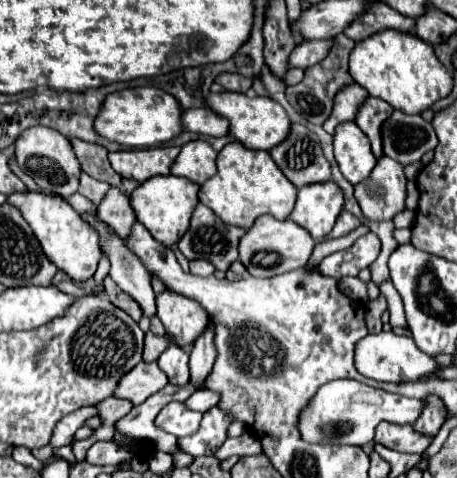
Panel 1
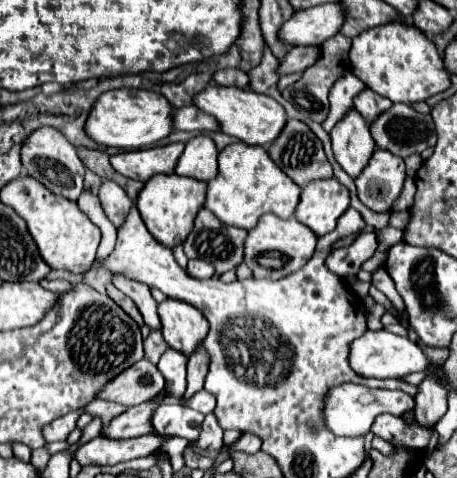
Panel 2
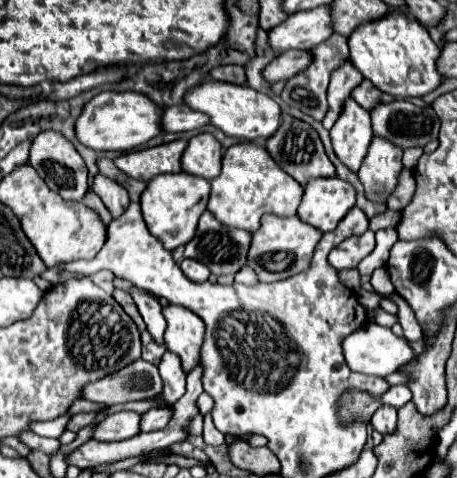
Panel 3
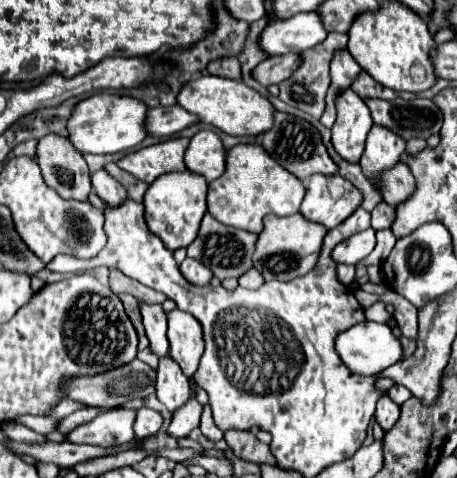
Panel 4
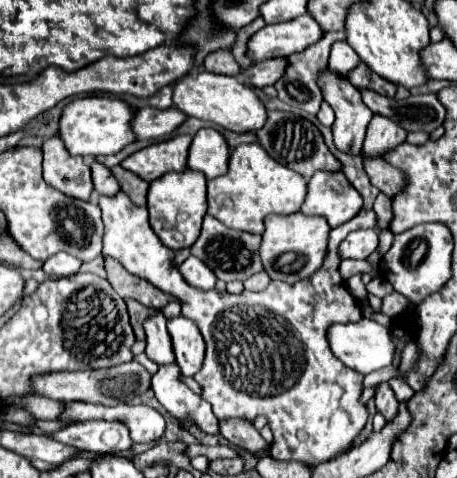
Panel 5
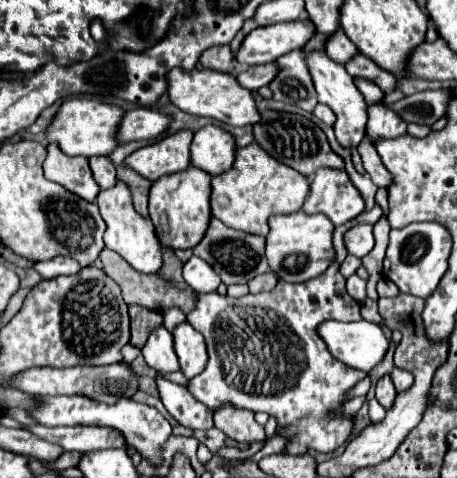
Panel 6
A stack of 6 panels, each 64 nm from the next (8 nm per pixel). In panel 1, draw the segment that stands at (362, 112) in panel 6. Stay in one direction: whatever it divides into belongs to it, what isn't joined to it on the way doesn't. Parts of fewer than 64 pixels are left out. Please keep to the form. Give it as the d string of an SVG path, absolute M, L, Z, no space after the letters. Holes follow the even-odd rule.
M354 120L340 124L336 128L336 132L334 132L334 156L336 156L336 162L342 170L342 174L352 184L358 184L360 180L368 178L370 170L376 164L368 136L360 130L360 126Z

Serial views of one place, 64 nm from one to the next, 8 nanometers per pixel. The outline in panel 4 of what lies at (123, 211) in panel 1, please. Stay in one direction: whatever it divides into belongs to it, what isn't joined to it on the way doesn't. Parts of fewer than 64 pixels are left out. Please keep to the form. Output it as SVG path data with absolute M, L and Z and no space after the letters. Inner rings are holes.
M104 168L94 172L92 174L92 188L94 192L106 202L106 204L120 204L120 200L126 198L126 192L124 192L124 186L120 182L116 182Z

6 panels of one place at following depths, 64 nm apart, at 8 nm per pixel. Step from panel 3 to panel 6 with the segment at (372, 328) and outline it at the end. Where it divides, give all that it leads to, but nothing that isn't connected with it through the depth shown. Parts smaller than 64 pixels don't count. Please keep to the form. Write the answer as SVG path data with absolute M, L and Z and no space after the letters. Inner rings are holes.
M326 320L318 326L318 336L336 360L364 372L370 372L384 358L390 344L380 326L368 320Z

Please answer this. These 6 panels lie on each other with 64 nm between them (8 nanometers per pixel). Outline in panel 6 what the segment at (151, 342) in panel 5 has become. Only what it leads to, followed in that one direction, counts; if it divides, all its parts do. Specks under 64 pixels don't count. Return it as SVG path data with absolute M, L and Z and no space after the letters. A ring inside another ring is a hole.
M158 328L148 336L146 346L142 348L146 364L154 368L158 374L178 372L178 356L172 348L172 334L166 328Z

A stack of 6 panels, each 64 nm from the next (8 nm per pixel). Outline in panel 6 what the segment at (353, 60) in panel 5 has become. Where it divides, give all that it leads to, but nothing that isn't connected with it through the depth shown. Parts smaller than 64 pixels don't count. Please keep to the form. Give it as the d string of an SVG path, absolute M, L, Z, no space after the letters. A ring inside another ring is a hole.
M338 28L336 32L332 32L328 36L328 40L326 40L326 52L328 52L328 56L332 56L332 60L344 64L348 58L352 58L352 54L356 54L356 46L344 34L344 30Z

